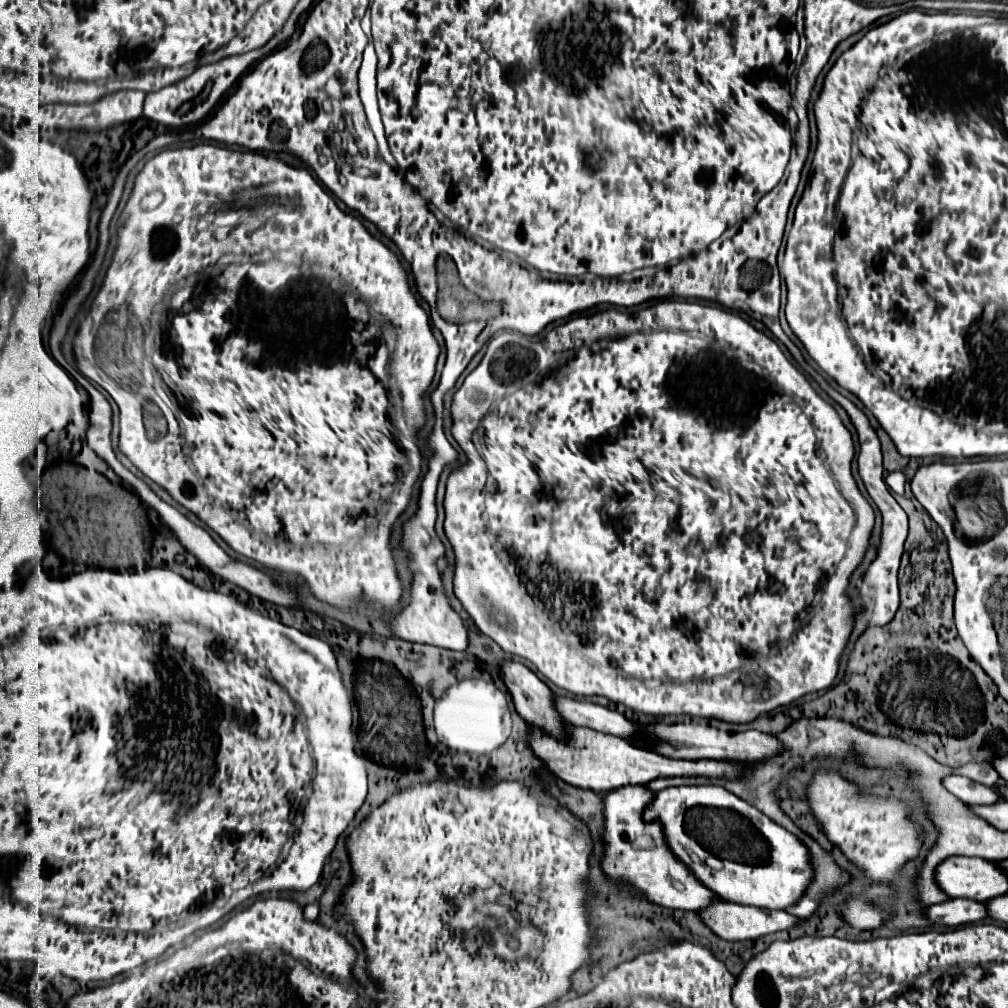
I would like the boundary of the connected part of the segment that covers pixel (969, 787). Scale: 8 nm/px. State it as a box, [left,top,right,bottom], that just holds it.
[942,776,998,806]

